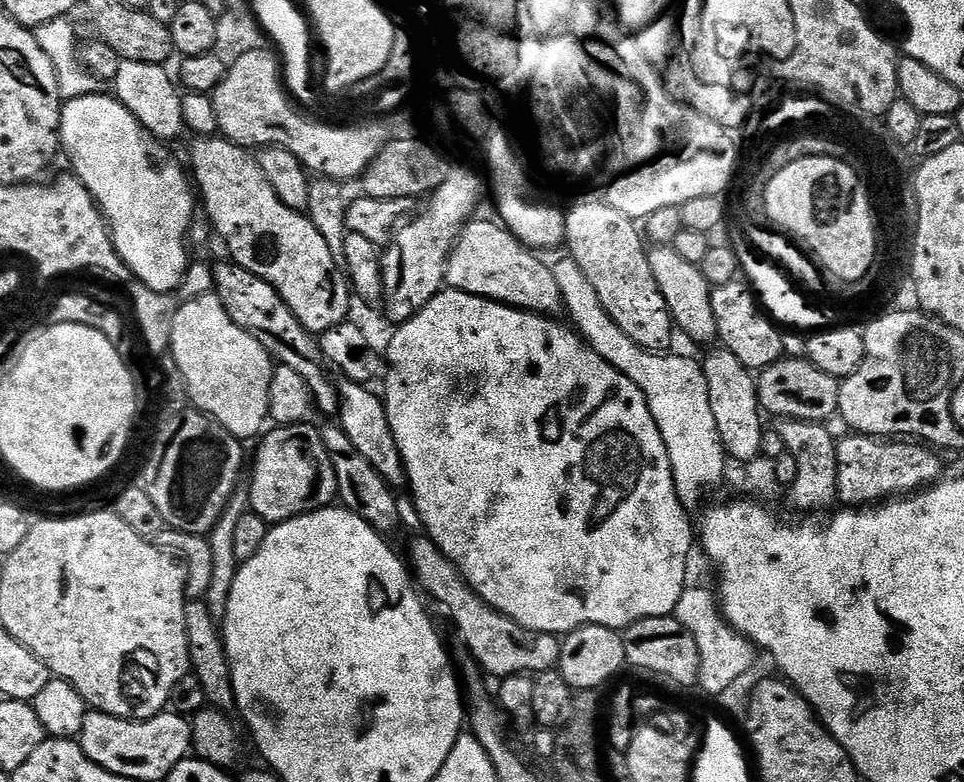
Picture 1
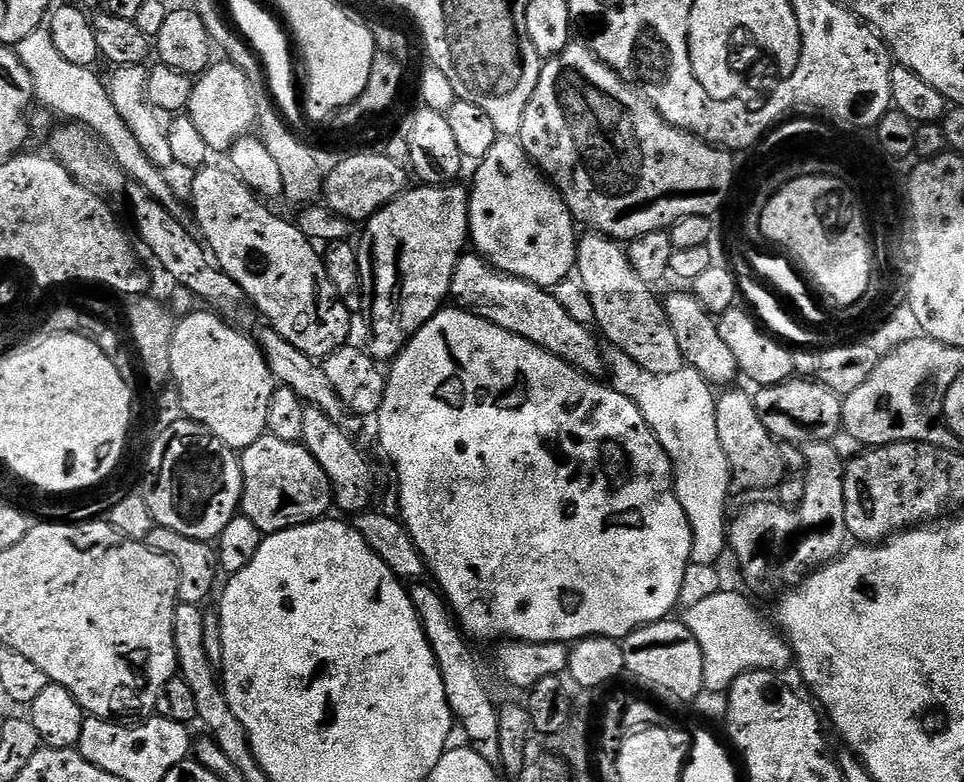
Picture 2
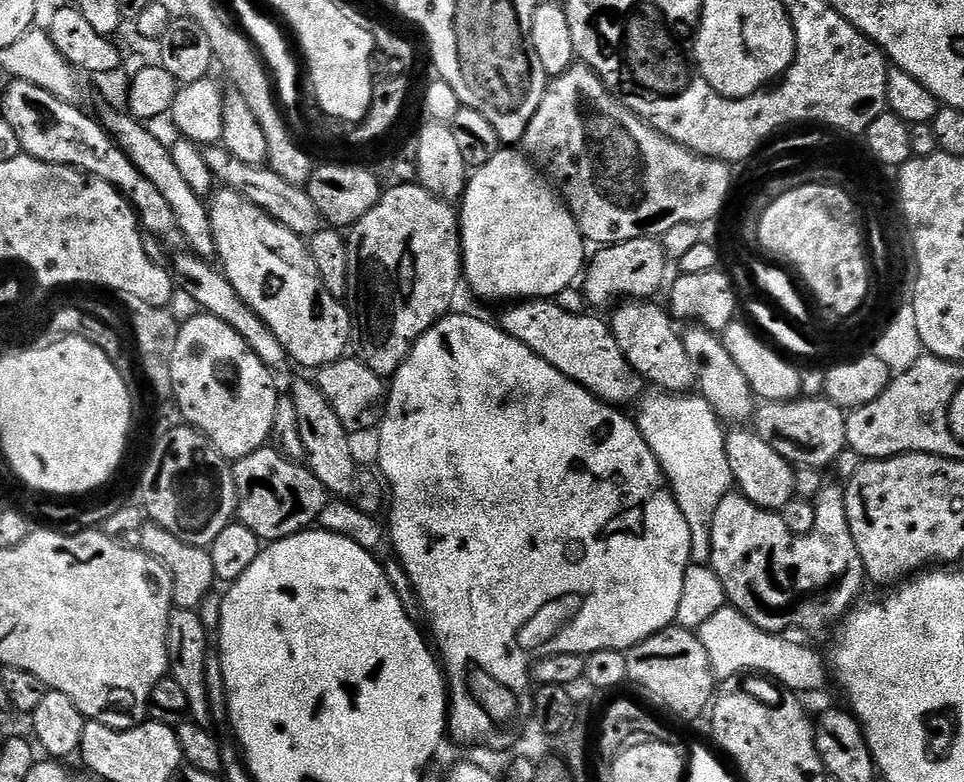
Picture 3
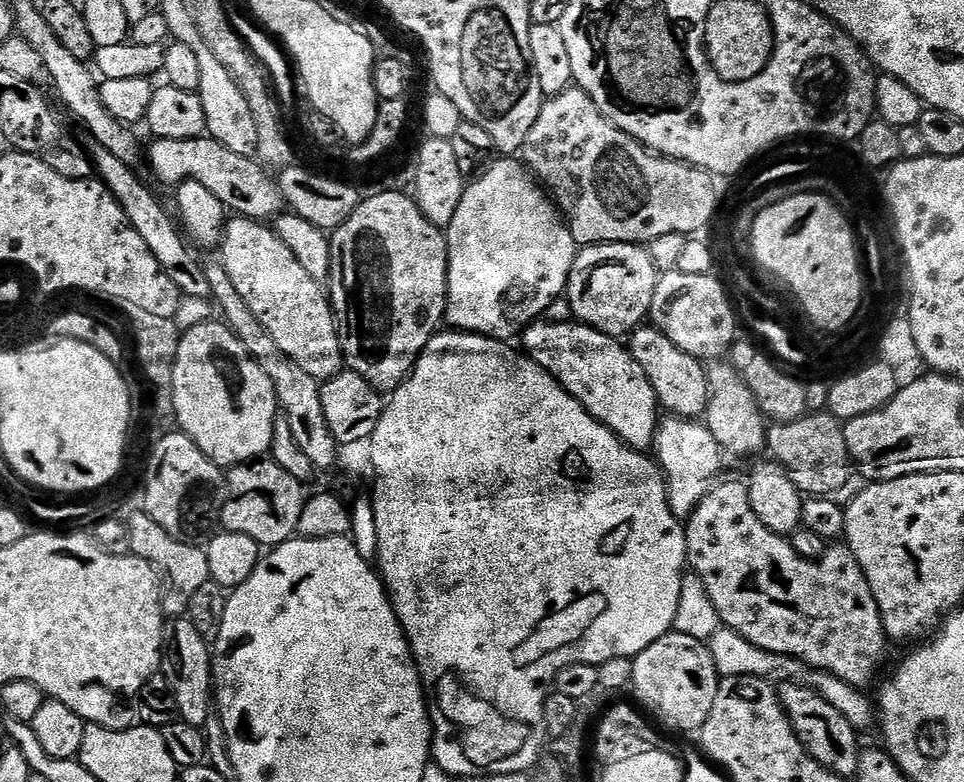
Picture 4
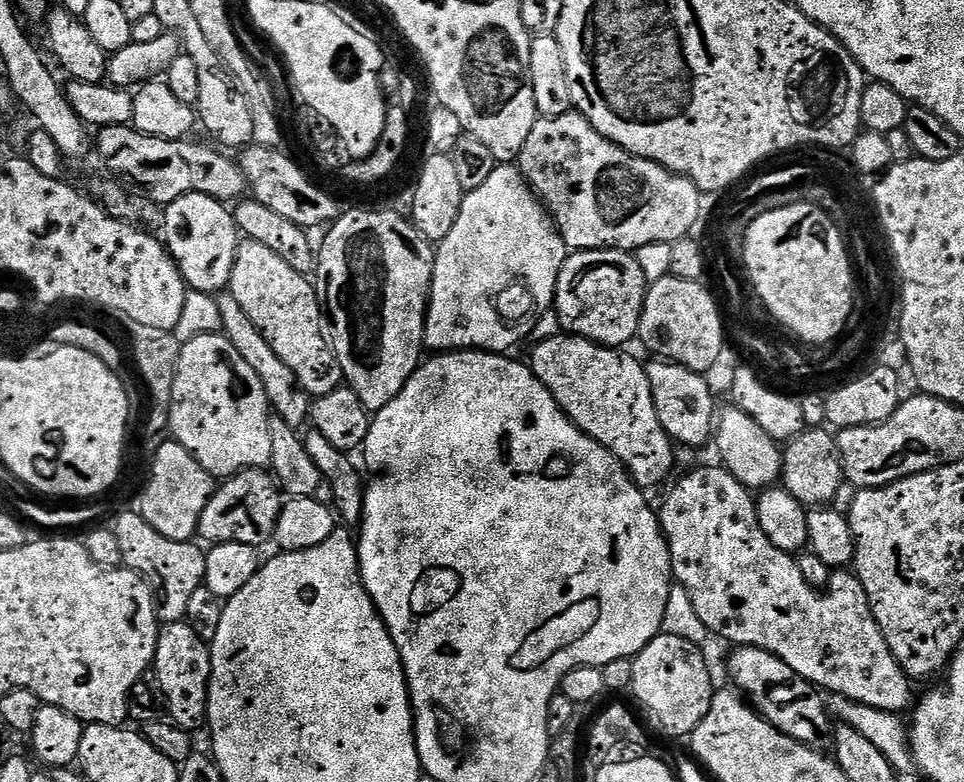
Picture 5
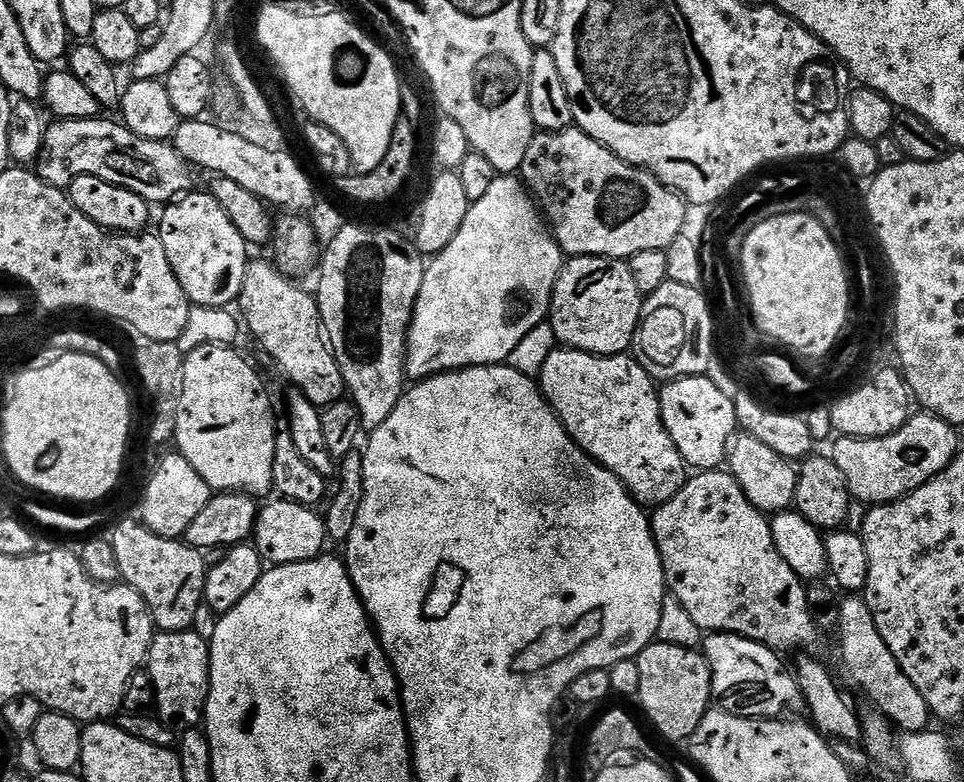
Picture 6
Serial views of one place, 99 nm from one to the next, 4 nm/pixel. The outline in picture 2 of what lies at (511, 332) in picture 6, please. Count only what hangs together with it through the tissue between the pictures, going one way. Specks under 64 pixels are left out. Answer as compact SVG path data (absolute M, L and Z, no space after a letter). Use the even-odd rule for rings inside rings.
M516 138L497 139L479 164L468 199L468 230L471 243L476 243L475 251L503 273L555 289L573 275L578 264L577 221L559 188L533 164Z

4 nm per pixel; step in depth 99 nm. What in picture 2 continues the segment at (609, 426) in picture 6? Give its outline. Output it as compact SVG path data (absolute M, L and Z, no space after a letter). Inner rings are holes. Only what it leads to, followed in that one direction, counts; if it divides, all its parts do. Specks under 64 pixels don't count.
M465 254L460 257L454 270L451 295L457 296L461 305L475 310L500 328L517 332L564 360L571 361L574 367L585 374L600 374L596 372L605 371L606 356L600 353L600 344L589 325L578 322L549 289L540 288L521 276L502 274L499 268L480 254Z

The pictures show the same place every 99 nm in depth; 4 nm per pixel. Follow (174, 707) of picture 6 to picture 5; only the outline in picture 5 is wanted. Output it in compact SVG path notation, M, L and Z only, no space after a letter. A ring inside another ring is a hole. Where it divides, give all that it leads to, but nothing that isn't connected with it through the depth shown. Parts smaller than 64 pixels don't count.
M188 622L164 624L156 639L155 672L154 680L166 712L168 708L167 715L171 723L195 733L196 724L203 725L208 719L208 683L212 673L212 649L209 641L205 637L203 640Z

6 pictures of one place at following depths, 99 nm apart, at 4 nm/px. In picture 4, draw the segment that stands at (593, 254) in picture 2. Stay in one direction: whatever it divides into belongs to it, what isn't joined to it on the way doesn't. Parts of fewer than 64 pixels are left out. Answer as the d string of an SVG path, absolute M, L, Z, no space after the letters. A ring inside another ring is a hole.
M641 326L627 337L626 347L632 353L634 362L646 370L646 378L650 378L650 386L654 386L654 394L659 407L673 417L700 418L708 410L708 374L705 365L695 360L686 350L678 350L666 334L651 326Z

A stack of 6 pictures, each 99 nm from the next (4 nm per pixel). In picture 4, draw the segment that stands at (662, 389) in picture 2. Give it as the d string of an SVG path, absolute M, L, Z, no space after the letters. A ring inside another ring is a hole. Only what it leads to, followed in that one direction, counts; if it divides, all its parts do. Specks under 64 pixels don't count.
M665 417L658 425L654 441L654 456L665 477L668 505L679 520L691 515L703 488L719 473L722 458L720 444L710 434L707 425L685 417Z

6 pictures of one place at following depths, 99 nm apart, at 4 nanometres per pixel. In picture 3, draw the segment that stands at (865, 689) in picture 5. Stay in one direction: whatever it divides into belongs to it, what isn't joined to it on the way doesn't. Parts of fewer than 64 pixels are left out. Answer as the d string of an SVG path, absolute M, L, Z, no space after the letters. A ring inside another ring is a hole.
M839 483L827 484L814 497L814 528L804 536L795 536L788 530L779 511L759 508L736 490L721 498L714 510L709 530L712 543L710 567L721 580L727 603L762 630L784 634L789 631L787 628L791 624L804 632L820 632L828 627L831 629L837 622L843 621L853 604L861 599L860 591L866 585L866 573L858 546L854 546L854 534L850 534L844 489Z

